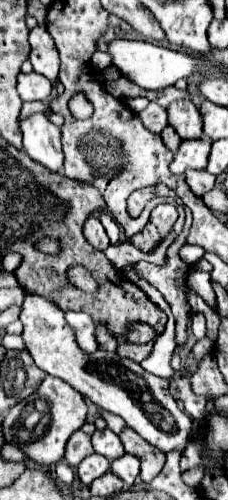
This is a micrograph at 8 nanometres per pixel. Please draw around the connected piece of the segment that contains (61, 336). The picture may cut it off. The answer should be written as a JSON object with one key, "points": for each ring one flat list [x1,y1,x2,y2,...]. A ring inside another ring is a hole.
{"points":[[25,295,21,305,23,321,23,341,31,353,35,365,45,373,67,381,73,389,91,399,97,407,117,413,133,427,149,445,167,451,183,451,191,437,191,417,187,417,175,403,169,393,169,381,157,375,151,375,141,369,141,365,123,359,117,353,99,349,93,357,83,355,79,349,71,327,63,319,63,311,39,295],[45,303,45,311,41,305],[123,387,123,389,121,389]]}

